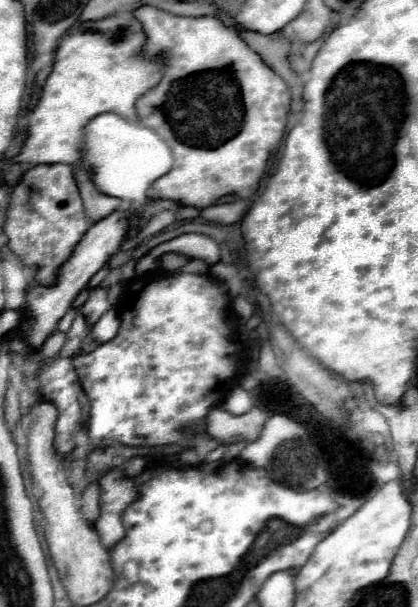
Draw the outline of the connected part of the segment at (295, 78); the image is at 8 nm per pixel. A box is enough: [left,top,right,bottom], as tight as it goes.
[237,29,303,111]

